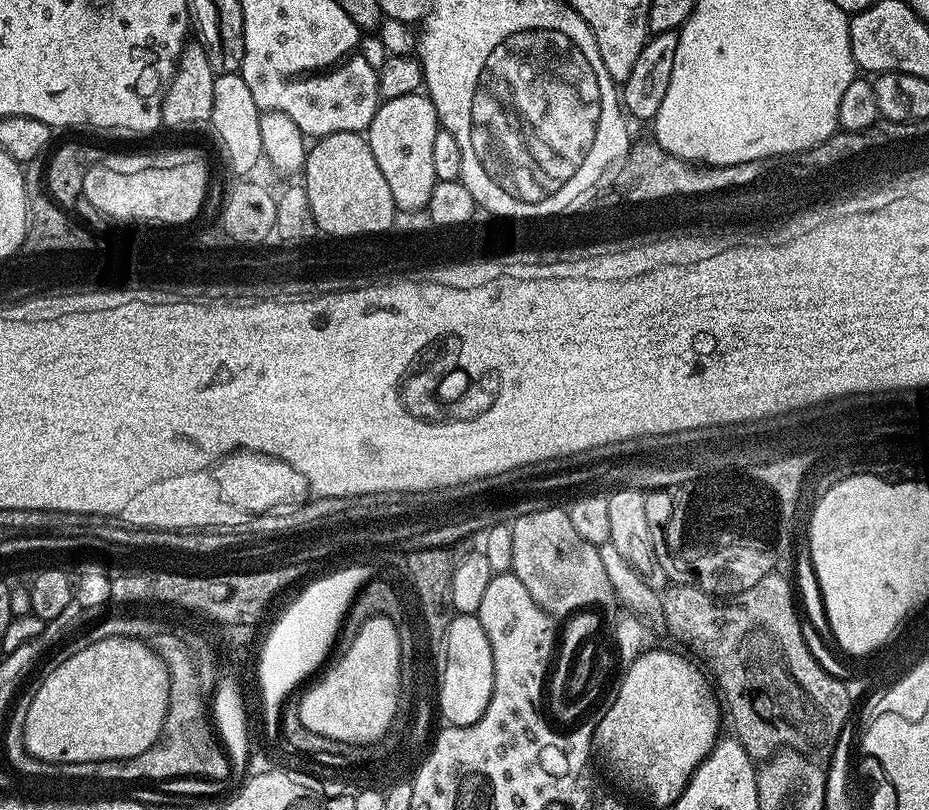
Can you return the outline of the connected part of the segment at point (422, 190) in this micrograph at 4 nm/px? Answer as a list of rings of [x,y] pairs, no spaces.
[[[423,91],[384,100],[370,122],[366,133],[368,145],[401,213],[427,209],[437,181],[434,174],[434,134],[439,128],[434,102]]]

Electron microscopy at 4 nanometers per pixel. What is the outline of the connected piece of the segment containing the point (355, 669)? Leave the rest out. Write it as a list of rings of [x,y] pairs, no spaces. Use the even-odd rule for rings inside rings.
[[[386,622],[368,624],[365,632],[358,632],[356,641],[347,644],[340,658],[342,662],[333,666],[332,676],[321,675],[321,680],[301,698],[298,717],[302,726],[331,740],[375,745],[388,735],[396,714],[391,625]]]

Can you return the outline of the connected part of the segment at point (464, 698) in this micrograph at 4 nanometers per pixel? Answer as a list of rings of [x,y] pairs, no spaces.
[[[453,615],[445,632],[444,654],[446,664],[442,671],[442,704],[438,708],[439,715],[444,715],[449,725],[470,726],[482,718],[494,690],[494,654],[490,654],[490,638],[486,638],[486,630],[482,630],[482,622],[477,616]]]

